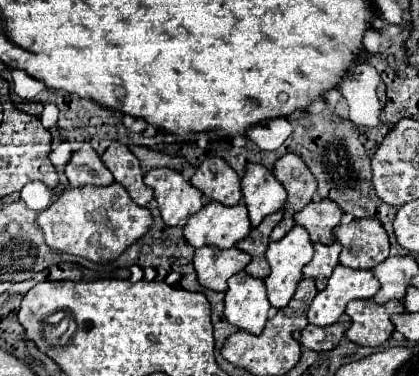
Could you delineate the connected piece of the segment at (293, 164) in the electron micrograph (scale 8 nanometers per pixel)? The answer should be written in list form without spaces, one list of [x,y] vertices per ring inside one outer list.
[[[292,153],[276,161],[274,175],[278,181],[282,181],[288,193],[288,201],[284,205],[284,219],[278,223],[278,227],[270,235],[272,241],[280,241],[294,227],[292,215],[312,201],[312,193],[314,193],[312,185],[316,185],[316,179],[306,167],[306,163],[298,155],[292,155]]]

